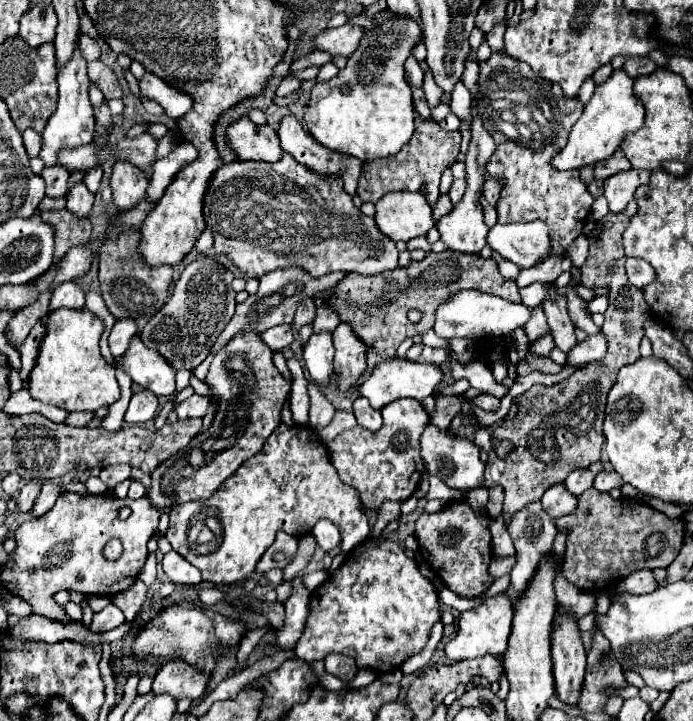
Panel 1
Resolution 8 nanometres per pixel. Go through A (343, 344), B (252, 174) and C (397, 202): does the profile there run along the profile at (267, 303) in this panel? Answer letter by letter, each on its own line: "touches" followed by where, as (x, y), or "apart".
A: apart
B: touches (304, 270)
C: apart

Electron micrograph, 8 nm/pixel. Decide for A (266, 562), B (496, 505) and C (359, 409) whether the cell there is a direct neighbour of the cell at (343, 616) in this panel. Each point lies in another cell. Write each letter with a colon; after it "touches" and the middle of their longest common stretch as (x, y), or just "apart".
A: apart
B: apart
C: apart

